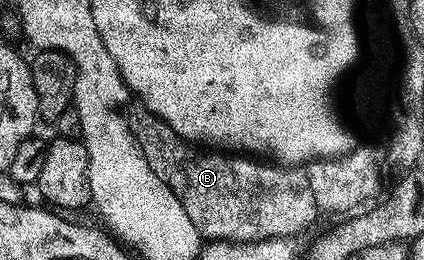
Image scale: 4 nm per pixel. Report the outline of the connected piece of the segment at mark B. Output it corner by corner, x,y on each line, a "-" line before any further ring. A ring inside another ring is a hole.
137,108
134,112
131,111
130,121
132,123
132,131
142,148
142,156
146,160
146,164
150,164
150,172
157,174
170,188
170,192
174,192
174,196
178,196
182,208
186,208
186,216
190,216
190,224
194,224
194,228
198,228
201,239
213,242
239,243
268,241
271,238
292,240
295,239
295,234
300,234
303,230
308,230
315,224
318,211
316,209
316,201
314,200
314,191
310,188
310,180
303,169
285,168
279,164
269,164
264,160
253,160
248,156
229,156
224,152
205,152
203,149
197,148
193,143
184,141
183,138
176,135
174,128
170,128
161,118
155,118
149,110
143,108

